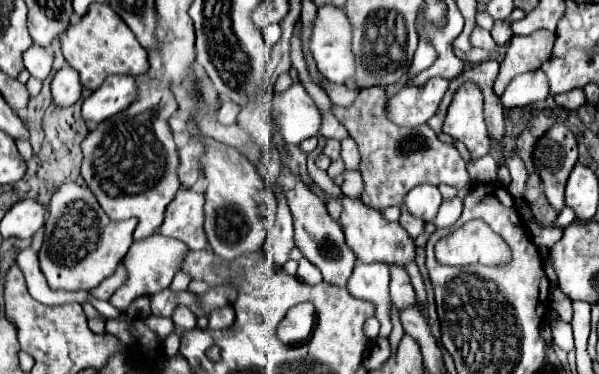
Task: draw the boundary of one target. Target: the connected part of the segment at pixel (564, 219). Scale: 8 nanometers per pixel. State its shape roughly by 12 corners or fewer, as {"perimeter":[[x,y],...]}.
{"perimeter":[[565,207],[559,211],[557,219],[551,227],[565,229],[569,227],[577,217],[573,209]]}

